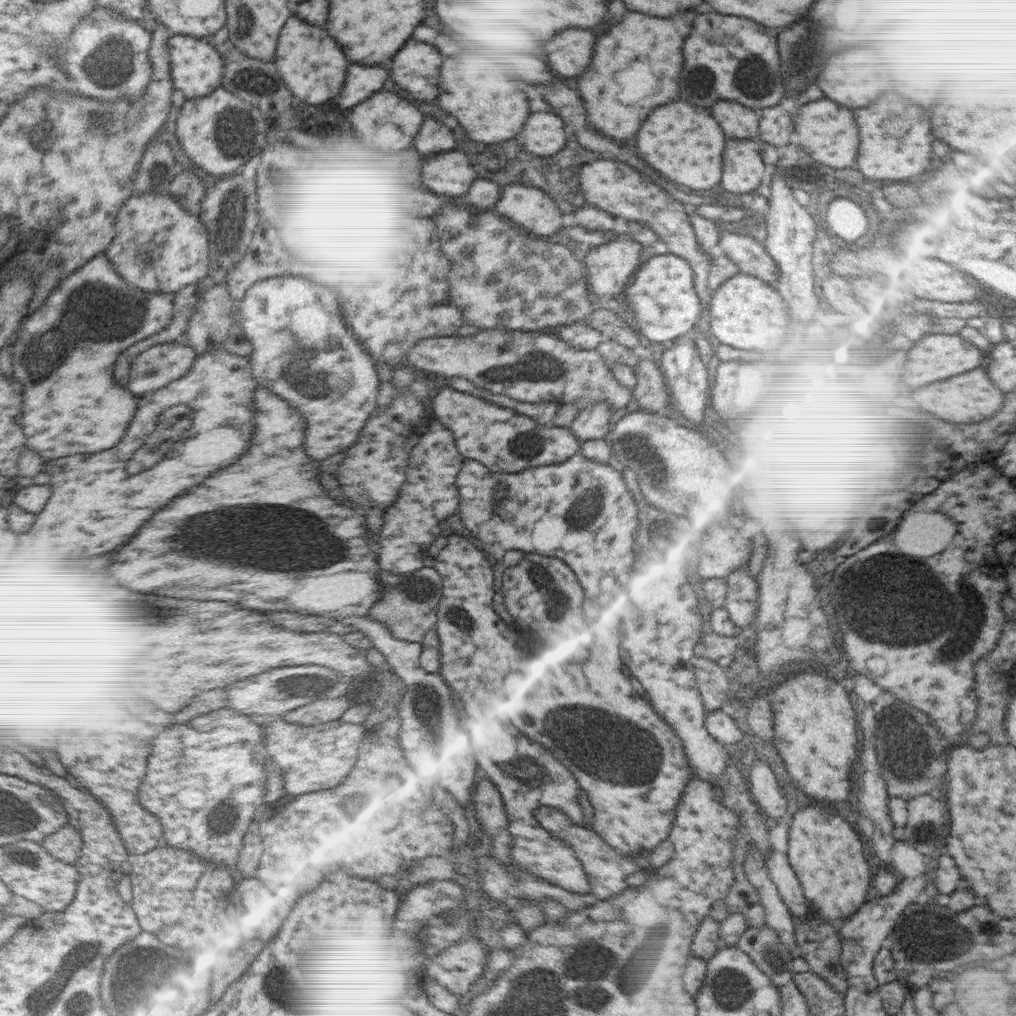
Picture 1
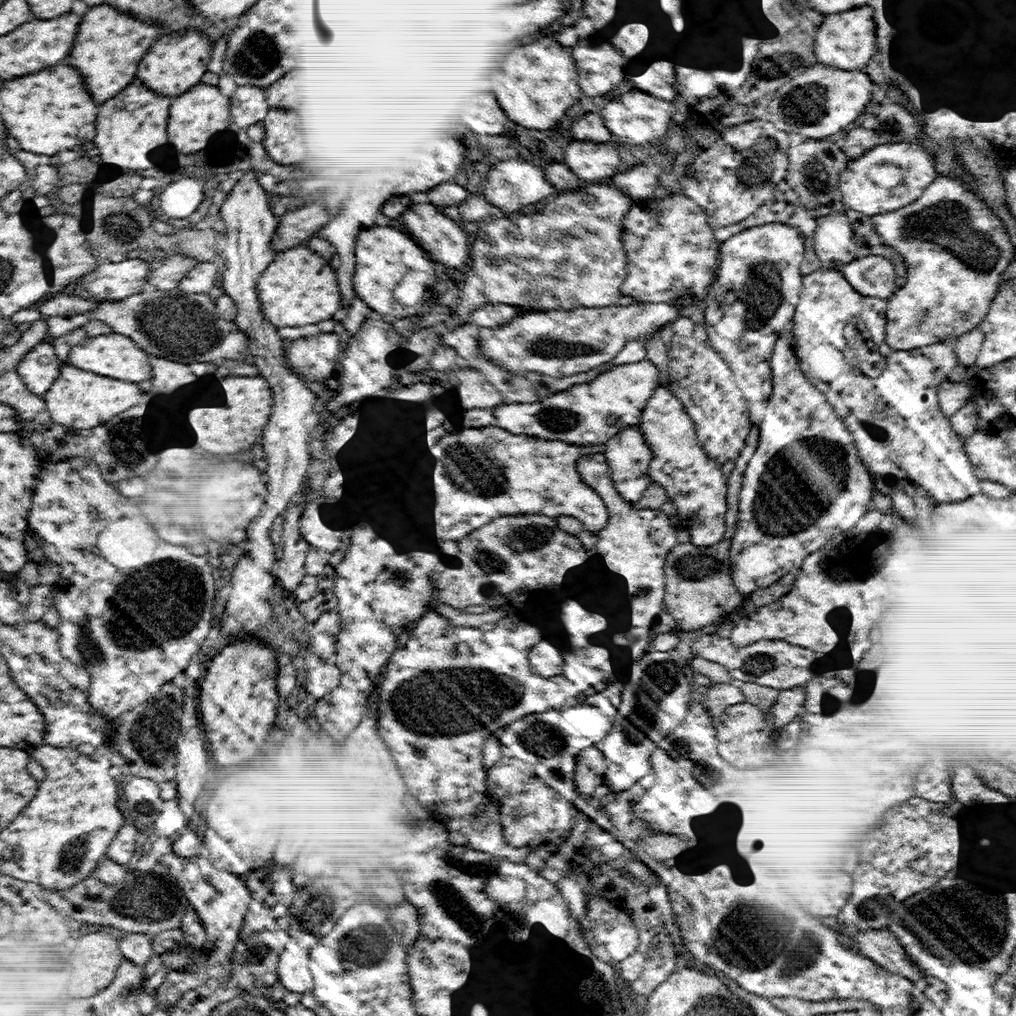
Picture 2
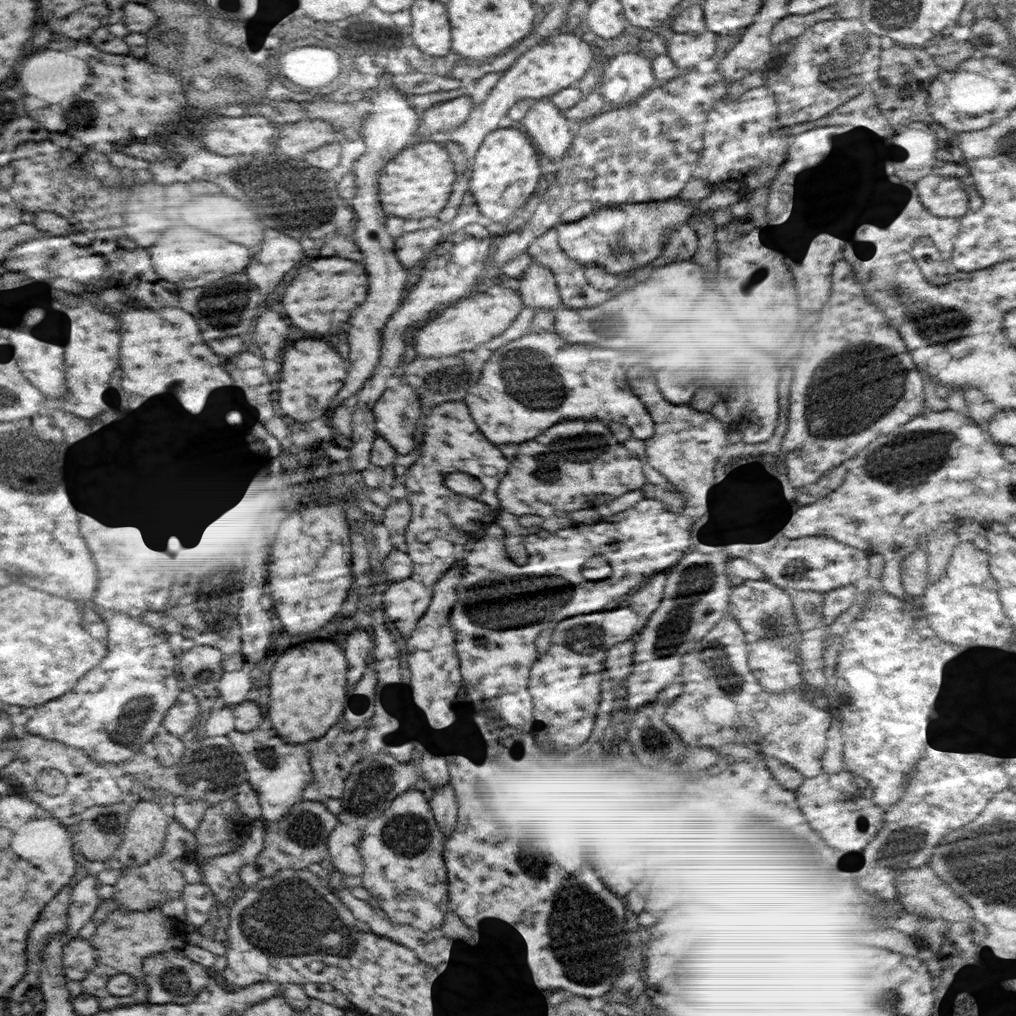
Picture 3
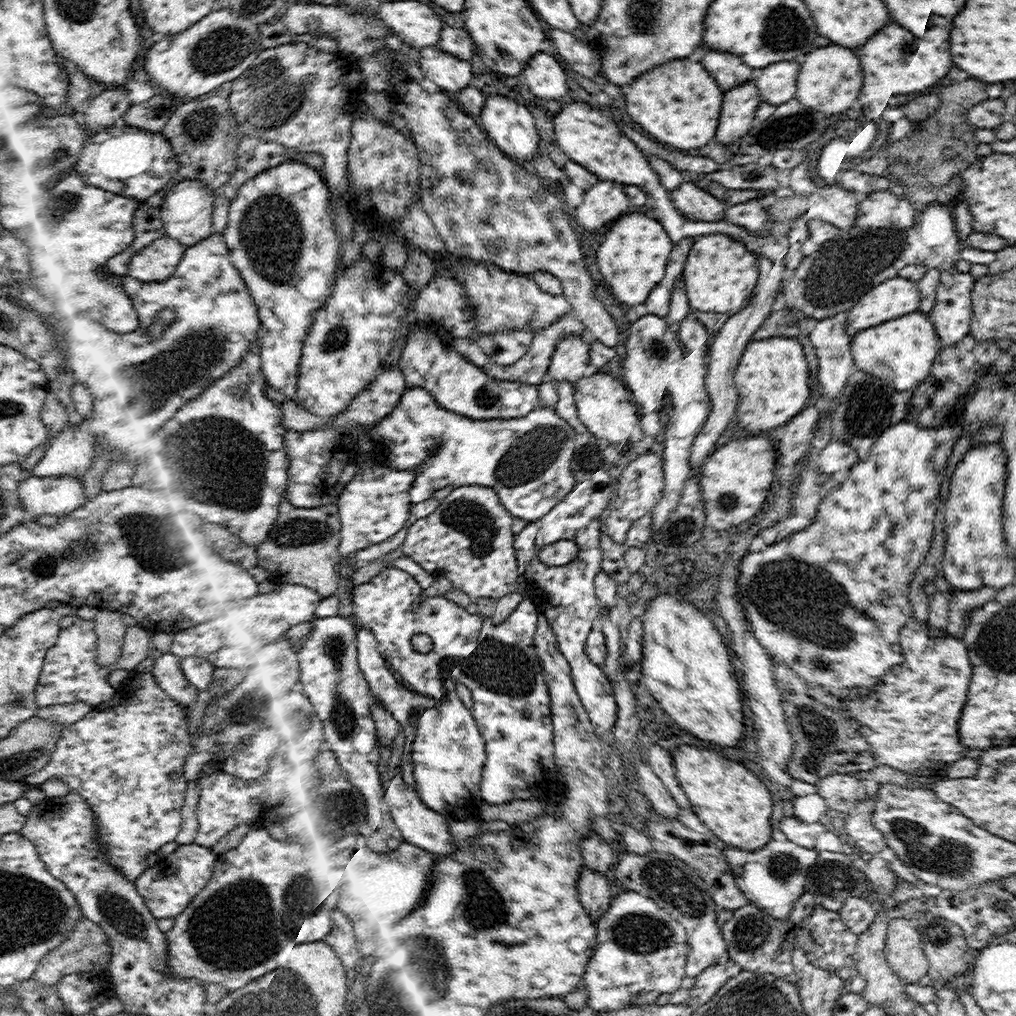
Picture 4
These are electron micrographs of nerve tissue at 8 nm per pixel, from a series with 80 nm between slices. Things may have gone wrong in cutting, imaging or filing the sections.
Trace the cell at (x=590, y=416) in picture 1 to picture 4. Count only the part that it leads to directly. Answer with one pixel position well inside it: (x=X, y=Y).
(x=570, y=359)

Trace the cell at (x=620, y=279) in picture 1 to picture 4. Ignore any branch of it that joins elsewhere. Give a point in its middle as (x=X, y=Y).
(x=606, y=202)

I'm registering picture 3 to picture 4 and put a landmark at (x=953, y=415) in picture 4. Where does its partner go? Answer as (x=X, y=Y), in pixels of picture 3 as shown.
(x=126, y=299)

